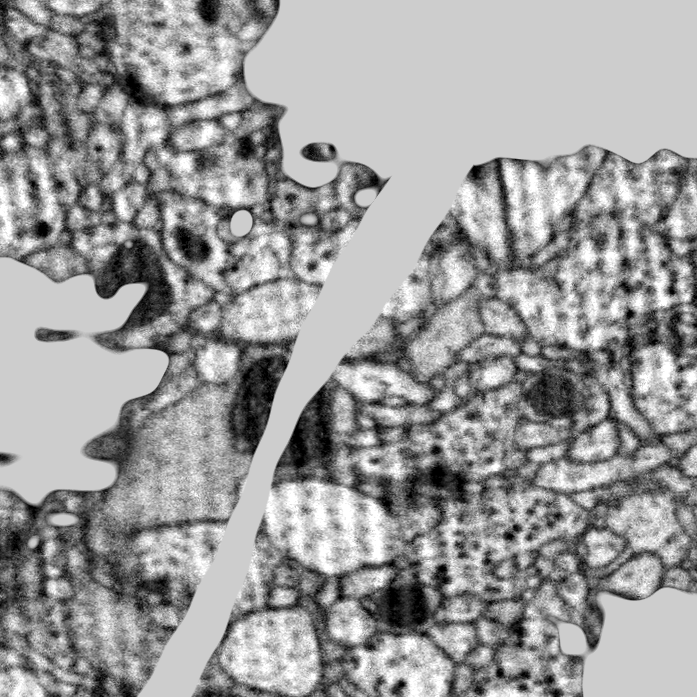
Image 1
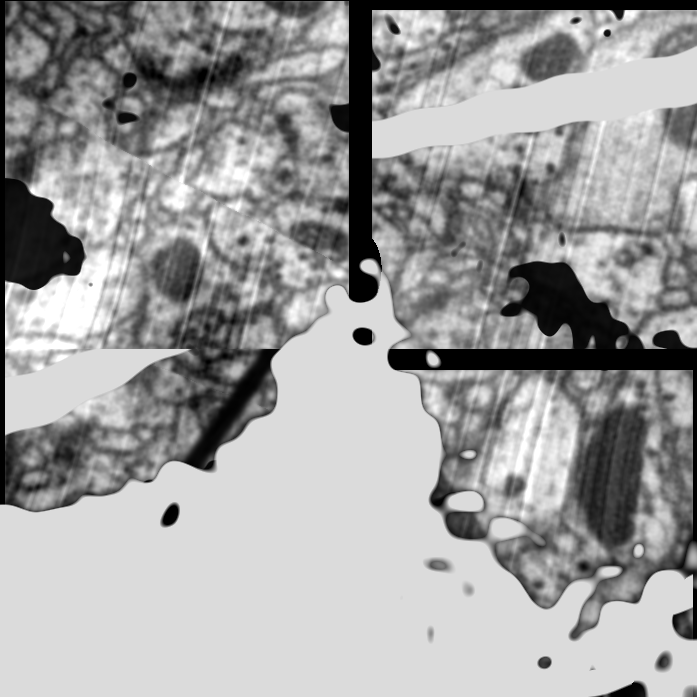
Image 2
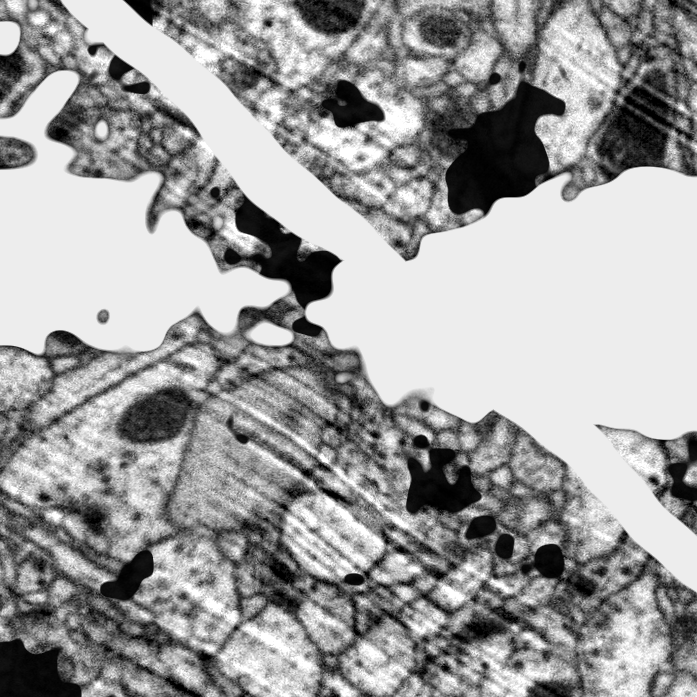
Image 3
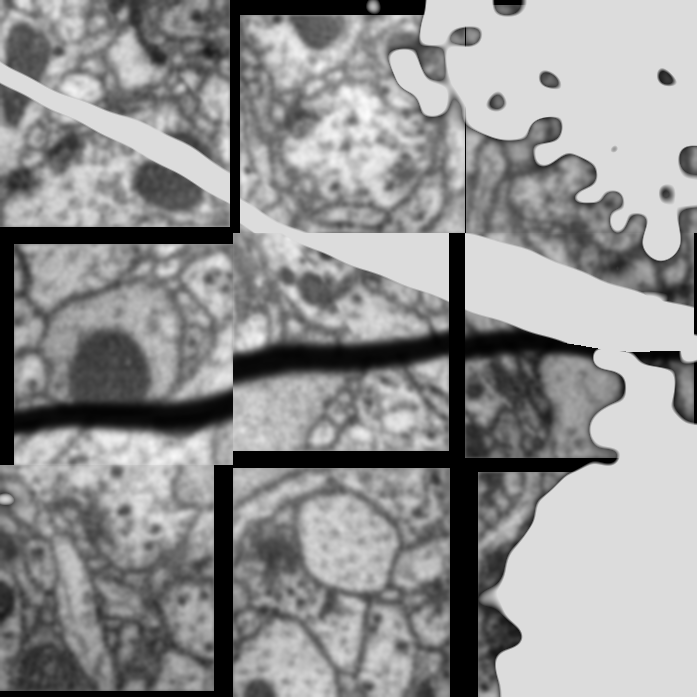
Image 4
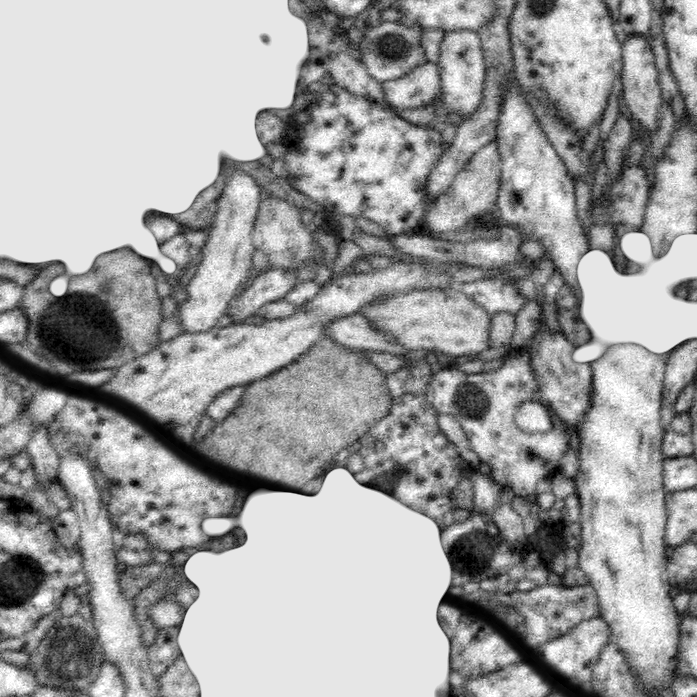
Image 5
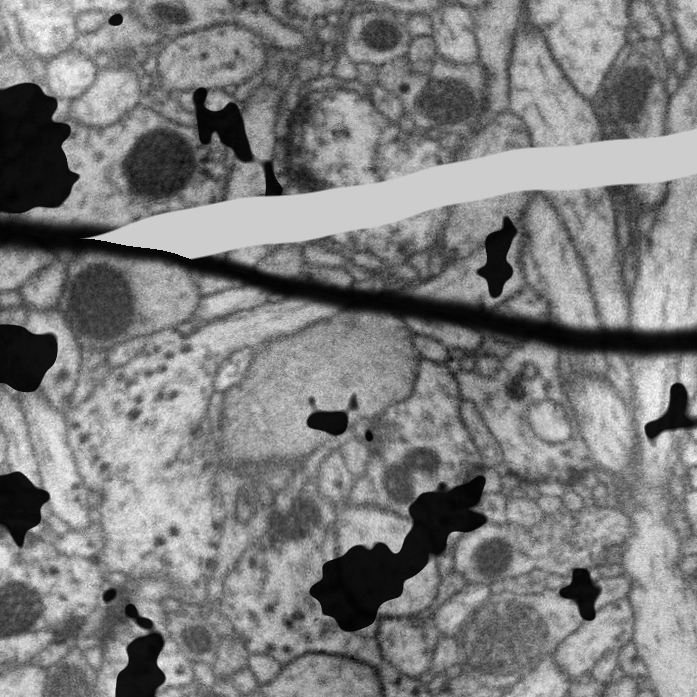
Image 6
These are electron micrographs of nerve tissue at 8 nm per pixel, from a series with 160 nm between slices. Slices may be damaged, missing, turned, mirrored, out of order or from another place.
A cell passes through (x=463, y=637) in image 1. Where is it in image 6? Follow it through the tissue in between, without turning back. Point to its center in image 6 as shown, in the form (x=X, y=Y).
(x=450, y=618)

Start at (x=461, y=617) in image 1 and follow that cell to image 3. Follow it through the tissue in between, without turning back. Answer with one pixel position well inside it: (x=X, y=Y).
(x=457, y=588)

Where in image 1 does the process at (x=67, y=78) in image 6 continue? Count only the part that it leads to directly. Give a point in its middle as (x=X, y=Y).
(x=5, y=91)

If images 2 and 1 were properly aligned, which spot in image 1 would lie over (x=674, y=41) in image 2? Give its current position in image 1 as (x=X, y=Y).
(x=269, y=384)

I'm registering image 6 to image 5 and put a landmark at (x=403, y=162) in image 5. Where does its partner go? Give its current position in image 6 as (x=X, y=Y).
(x=403, y=156)

